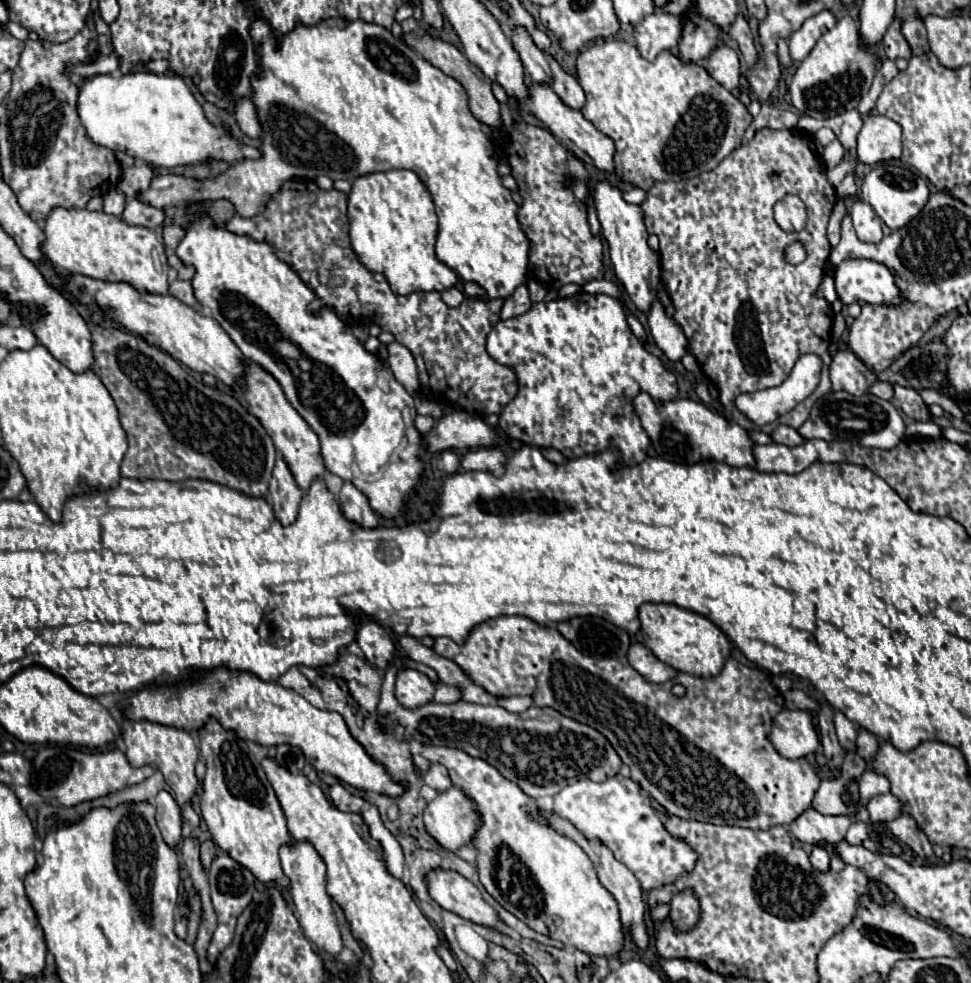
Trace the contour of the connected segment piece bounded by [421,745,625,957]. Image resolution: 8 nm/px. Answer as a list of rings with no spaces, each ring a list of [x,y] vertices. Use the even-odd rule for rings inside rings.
[[[425,745],[423,751],[421,751],[421,755],[423,755],[425,759],[429,759],[431,763],[441,763],[441,765],[445,765],[447,771],[449,771],[449,775],[451,775],[451,781],[453,781],[455,785],[459,785],[459,787],[465,791],[465,795],[469,795],[469,797],[475,801],[475,805],[477,805],[477,811],[479,811],[479,815],[481,815],[481,827],[479,827],[479,831],[477,831],[477,835],[475,835],[475,839],[473,839],[473,845],[475,845],[475,849],[479,851],[479,855],[477,855],[477,871],[479,871],[479,881],[481,881],[481,885],[485,887],[485,891],[487,891],[503,909],[507,909],[509,913],[513,913],[517,919],[521,919],[523,923],[527,923],[527,925],[529,925],[531,929],[535,929],[537,933],[549,935],[551,939],[561,941],[565,947],[575,947],[575,949],[579,949],[579,951],[583,951],[583,953],[587,953],[587,955],[593,955],[593,957],[603,957],[603,955],[605,955],[605,957],[615,957],[615,955],[623,949],[623,943],[625,943],[625,939],[623,939],[623,925],[621,925],[621,919],[619,919],[619,907],[617,907],[617,901],[613,899],[613,895],[599,883],[597,873],[595,873],[595,867],[593,867],[591,859],[587,857],[587,853],[585,853],[575,841],[567,839],[565,835],[559,835],[559,833],[551,831],[551,829],[547,827],[547,823],[543,823],[543,817],[539,817],[539,813],[537,813],[537,803],[535,803],[533,799],[529,799],[527,795],[523,795],[523,791],[519,791],[519,787],[515,787],[515,783],[511,783],[509,779],[503,779],[503,775],[499,775],[499,771],[495,771],[495,767],[491,767],[489,763],[483,763],[483,759],[475,759],[475,757],[467,755],[465,751],[459,751],[459,749],[453,749],[453,747],[437,747],[437,745]],[[529,813],[533,813],[537,819],[531,821],[531,819],[529,819]]]

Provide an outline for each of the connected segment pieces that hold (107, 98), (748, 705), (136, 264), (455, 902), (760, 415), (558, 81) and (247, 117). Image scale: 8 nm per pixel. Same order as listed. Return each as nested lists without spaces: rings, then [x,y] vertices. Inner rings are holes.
[[[135,71],[121,77],[113,75],[97,75],[87,79],[87,83],[79,91],[77,113],[81,117],[83,127],[93,143],[103,145],[111,151],[127,151],[133,159],[141,159],[153,167],[177,167],[177,165],[195,165],[205,161],[225,161],[235,163],[241,159],[259,159],[259,149],[251,145],[243,145],[237,141],[225,127],[211,123],[205,117],[203,107],[197,103],[183,77],[173,73],[149,73]]]
[[[497,617],[491,621],[485,621],[481,625],[477,625],[471,635],[467,637],[467,641],[463,645],[453,645],[451,639],[439,637],[435,639],[435,653],[455,661],[463,673],[479,687],[483,687],[487,693],[491,693],[493,697],[513,697],[513,695],[529,695],[535,701],[537,695],[537,707],[551,707],[555,711],[559,711],[561,715],[575,719],[579,723],[585,723],[593,729],[597,729],[601,735],[605,735],[609,739],[609,743],[615,747],[617,755],[621,757],[621,761],[631,769],[631,779],[635,783],[641,785],[643,791],[647,791],[661,807],[667,809],[669,815],[677,815],[681,819],[693,819],[693,821],[701,821],[701,823],[713,823],[713,825],[735,825],[735,827],[747,827],[747,829],[771,829],[775,825],[789,825],[791,819],[795,819],[795,815],[799,815],[799,811],[805,811],[807,807],[811,807],[811,799],[815,795],[815,789],[819,787],[819,777],[815,775],[815,771],[811,769],[811,765],[807,763],[807,759],[785,759],[781,757],[775,747],[771,745],[771,741],[767,739],[769,729],[771,729],[771,717],[775,717],[781,709],[783,709],[783,697],[781,693],[775,689],[775,685],[771,683],[771,677],[755,667],[747,667],[739,661],[735,661],[733,657],[729,657],[725,661],[723,671],[713,677],[713,679],[703,679],[703,677],[695,677],[689,673],[679,673],[675,679],[667,681],[667,683],[647,683],[629,663],[625,657],[607,657],[607,659],[593,659],[589,655],[583,655],[581,651],[577,651],[557,629],[553,627],[539,627],[535,621],[527,619],[527,617]],[[673,681],[685,685],[687,695],[683,699],[673,697],[671,695],[671,687]]]
[[[53,207],[45,217],[45,241],[39,245],[47,263],[55,269],[75,271],[91,275],[93,279],[115,279],[135,285],[139,291],[167,293],[167,257],[161,239],[147,227],[127,225],[121,217],[87,211],[87,209],[65,209]]]
[[[431,869],[427,875],[425,875],[425,881],[427,881],[427,891],[431,895],[431,899],[441,905],[443,909],[447,911],[453,911],[457,915],[461,915],[463,919],[469,919],[473,923],[479,923],[479,925],[487,925],[487,927],[495,927],[495,923],[499,923],[501,927],[501,921],[499,921],[499,915],[493,911],[493,907],[481,897],[479,889],[467,881],[463,875],[459,875],[457,871],[449,871],[449,869]]]
[[[803,355],[799,359],[799,363],[795,363],[795,367],[789,373],[789,377],[779,387],[771,387],[771,389],[763,389],[763,391],[739,395],[735,403],[737,403],[739,411],[745,413],[755,425],[773,423],[781,415],[789,413],[793,407],[797,407],[803,399],[807,399],[815,391],[815,387],[819,385],[819,373],[821,373],[821,359],[817,355]]]
[[[545,53],[547,61],[549,61],[549,67],[551,67],[551,89],[563,99],[563,103],[567,103],[569,107],[575,107],[575,109],[581,109],[583,103],[585,103],[585,93],[583,89],[579,87],[577,79],[571,77],[569,73],[565,73],[559,63],[549,55]]]
[[[243,97],[243,99],[239,99],[235,103],[235,119],[237,119],[241,131],[247,137],[259,139],[263,135],[263,131],[259,127],[259,119],[255,119],[255,107],[253,107],[253,103],[247,97]]]

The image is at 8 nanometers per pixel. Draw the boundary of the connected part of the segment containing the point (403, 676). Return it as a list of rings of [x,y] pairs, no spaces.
[[[403,669],[397,675],[395,697],[405,709],[417,709],[421,705],[431,703],[433,693],[435,693],[435,683],[427,675],[415,669]]]

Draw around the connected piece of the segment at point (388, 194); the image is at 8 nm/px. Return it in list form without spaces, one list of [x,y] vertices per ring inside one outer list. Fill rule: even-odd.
[[[385,171],[355,179],[349,193],[349,237],[369,271],[383,273],[395,295],[415,291],[443,293],[457,283],[457,273],[435,257],[437,215],[431,193],[413,171]]]

